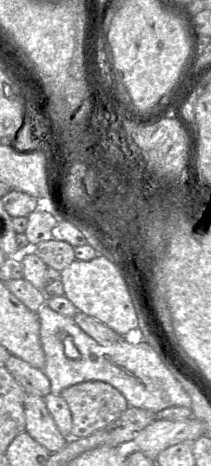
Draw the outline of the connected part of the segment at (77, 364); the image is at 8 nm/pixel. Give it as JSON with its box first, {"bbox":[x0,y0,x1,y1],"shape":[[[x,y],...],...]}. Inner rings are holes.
{"bbox":[37,304,192,413],"shape":[[[46,304],[38,310],[37,315],[40,323],[40,343],[45,354],[45,365],[42,370],[50,381],[50,393],[60,395],[69,386],[88,381],[101,381],[117,389],[130,407],[155,413],[169,407],[191,408],[192,401],[189,394],[167,368],[162,357],[147,343],[131,344],[122,338],[111,345],[101,345],[83,332],[72,318],[54,312]],[[58,331],[65,331],[68,334],[64,341],[57,337]]]}

